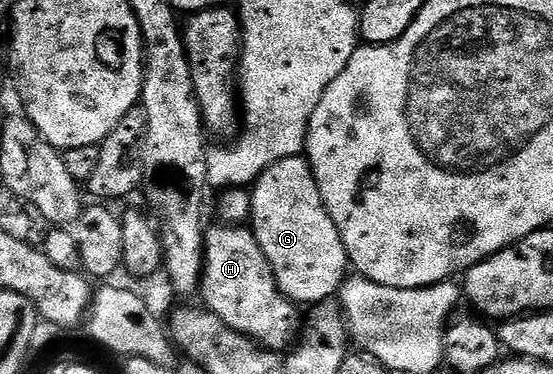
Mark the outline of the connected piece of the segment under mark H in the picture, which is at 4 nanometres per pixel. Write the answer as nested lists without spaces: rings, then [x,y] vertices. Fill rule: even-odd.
[[[244,224],[209,225],[204,231],[204,276],[200,279],[203,305],[222,324],[245,334],[267,350],[287,351],[302,333],[302,310],[282,293],[266,252]]]

